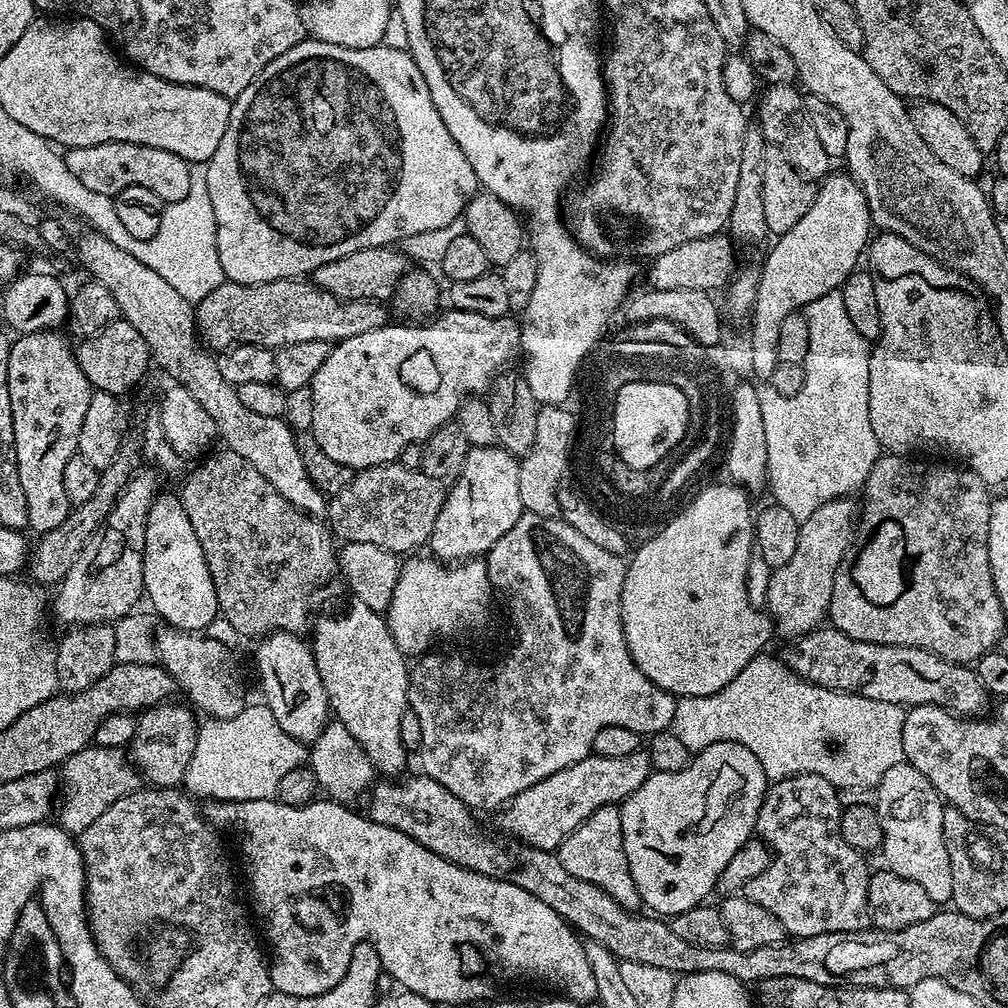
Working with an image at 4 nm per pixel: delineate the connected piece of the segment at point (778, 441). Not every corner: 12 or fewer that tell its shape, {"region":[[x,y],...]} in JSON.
{"region":[[842,294],[803,309],[806,382],[760,400],[768,490],[801,522],[882,455],[871,343]]}

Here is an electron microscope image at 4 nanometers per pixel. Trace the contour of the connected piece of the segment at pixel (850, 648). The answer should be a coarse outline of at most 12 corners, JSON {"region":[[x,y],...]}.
{"region":[[821,626],[784,665],[835,692],[965,718],[990,703],[971,667]]}

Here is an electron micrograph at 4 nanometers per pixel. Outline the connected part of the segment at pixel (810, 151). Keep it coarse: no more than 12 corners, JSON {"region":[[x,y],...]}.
{"region":[[767,85],[758,123],[809,180],[830,157],[804,109],[801,89]]}

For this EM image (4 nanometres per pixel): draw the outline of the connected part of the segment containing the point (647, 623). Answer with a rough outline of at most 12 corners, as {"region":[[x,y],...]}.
{"region":[[702,489],[624,570],[634,662],[677,698],[774,636],[747,597],[754,508]]}

